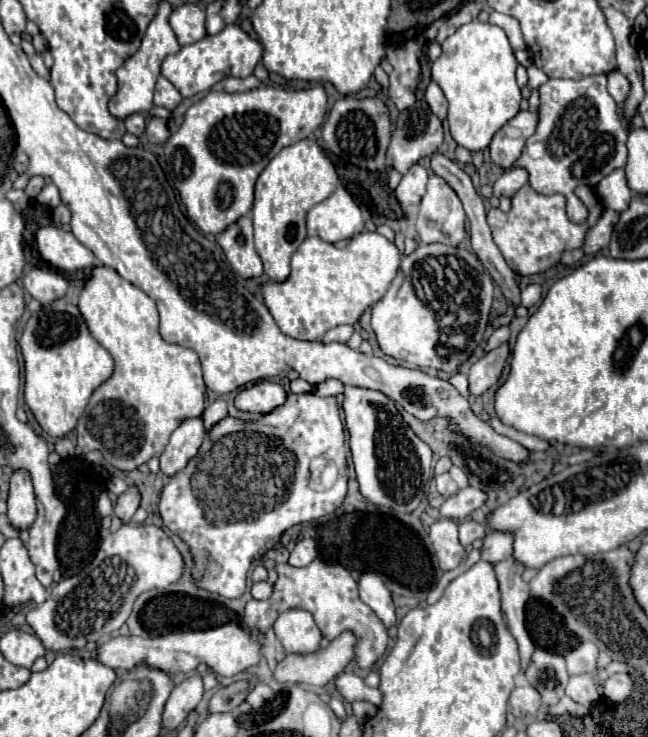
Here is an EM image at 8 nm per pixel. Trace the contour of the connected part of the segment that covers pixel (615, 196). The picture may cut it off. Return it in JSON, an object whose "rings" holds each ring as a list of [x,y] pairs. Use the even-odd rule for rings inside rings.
{"rings":[[[624,169],[620,171],[612,171],[612,175],[604,177],[598,185],[596,185],[596,191],[602,199],[602,203],[612,209],[612,211],[626,211],[628,209],[628,203],[632,199],[632,191],[630,187],[626,185],[626,177],[624,177]]]}

